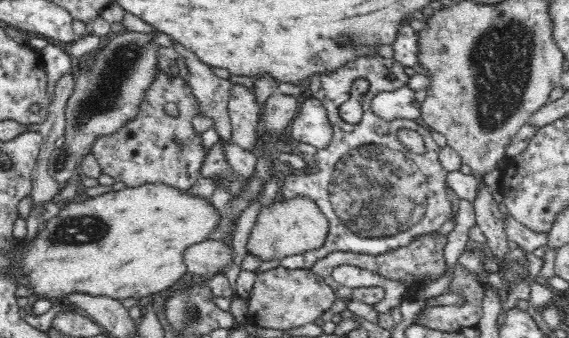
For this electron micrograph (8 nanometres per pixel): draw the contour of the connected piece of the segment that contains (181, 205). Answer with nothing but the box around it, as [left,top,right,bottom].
[17,182,222,301]

